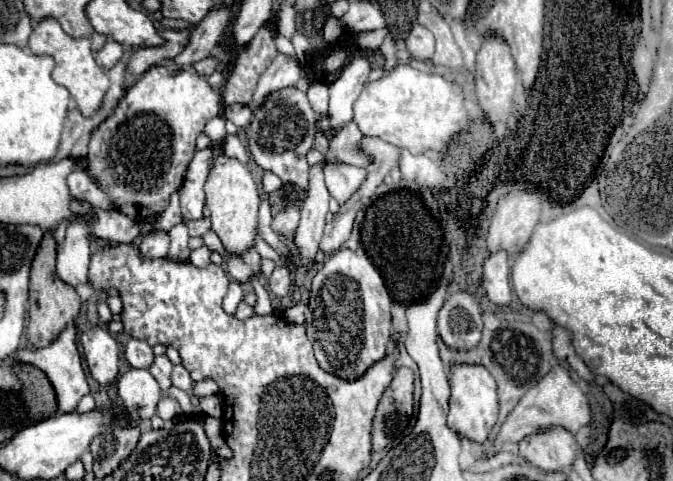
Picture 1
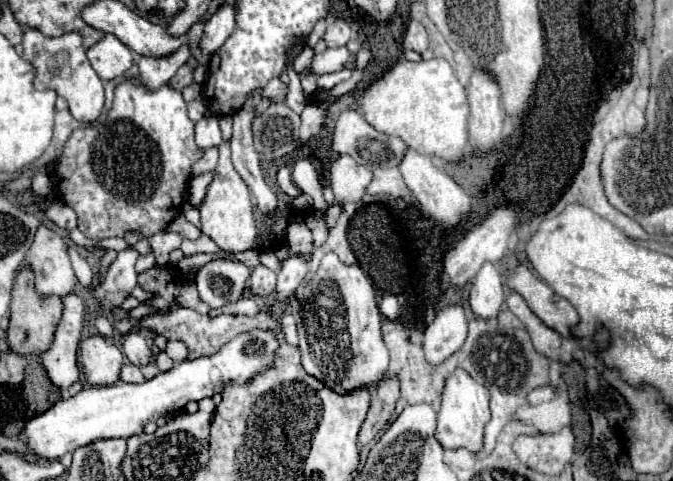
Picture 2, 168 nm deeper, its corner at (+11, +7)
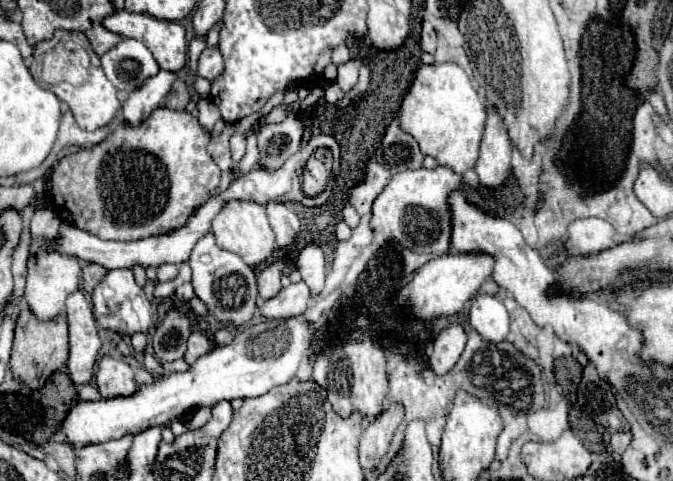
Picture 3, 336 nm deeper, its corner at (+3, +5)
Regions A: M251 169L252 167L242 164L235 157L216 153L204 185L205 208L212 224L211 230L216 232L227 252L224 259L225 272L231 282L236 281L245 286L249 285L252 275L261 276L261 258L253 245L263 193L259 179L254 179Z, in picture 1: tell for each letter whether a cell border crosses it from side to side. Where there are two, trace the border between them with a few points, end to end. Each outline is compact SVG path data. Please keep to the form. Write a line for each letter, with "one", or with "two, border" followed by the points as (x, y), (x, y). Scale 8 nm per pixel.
A: two, border (252, 246), (241, 253), (227, 254)

